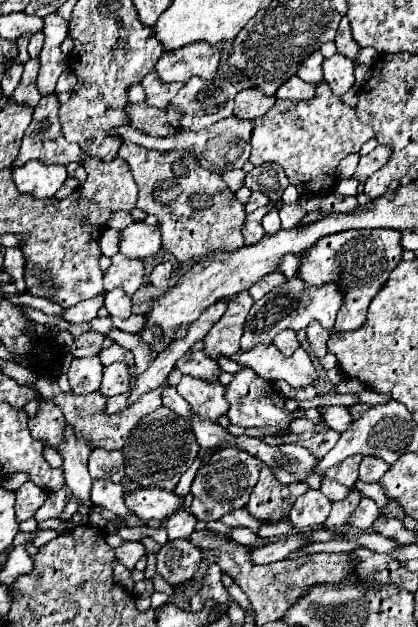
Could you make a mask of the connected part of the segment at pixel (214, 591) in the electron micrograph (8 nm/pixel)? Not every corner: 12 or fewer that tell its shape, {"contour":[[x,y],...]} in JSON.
{"contour":[[215,563],[207,567],[201,589],[191,597],[191,609],[205,599],[227,605],[229,595],[221,583],[221,569]]}

